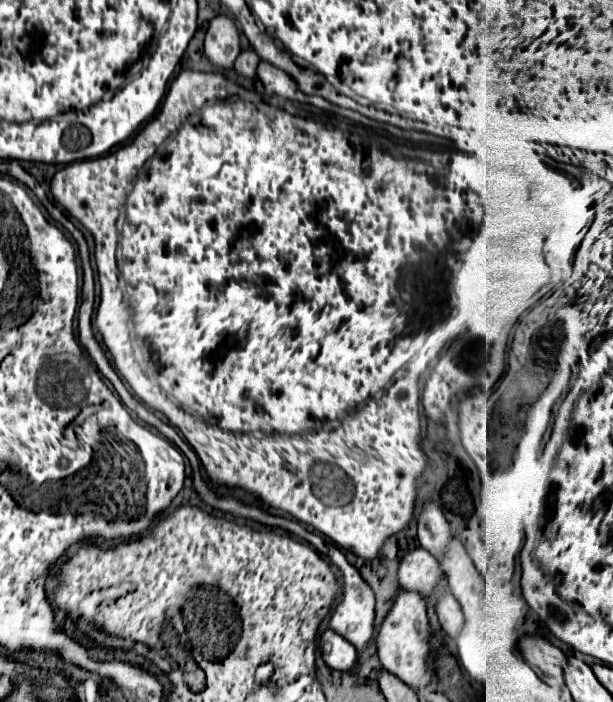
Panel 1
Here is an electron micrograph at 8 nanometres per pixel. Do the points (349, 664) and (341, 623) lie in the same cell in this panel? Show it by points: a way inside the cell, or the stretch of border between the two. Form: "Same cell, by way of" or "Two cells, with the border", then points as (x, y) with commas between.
Two cells, with the border (329, 629), (339, 634), (345, 641), (350, 642), (359, 651)

